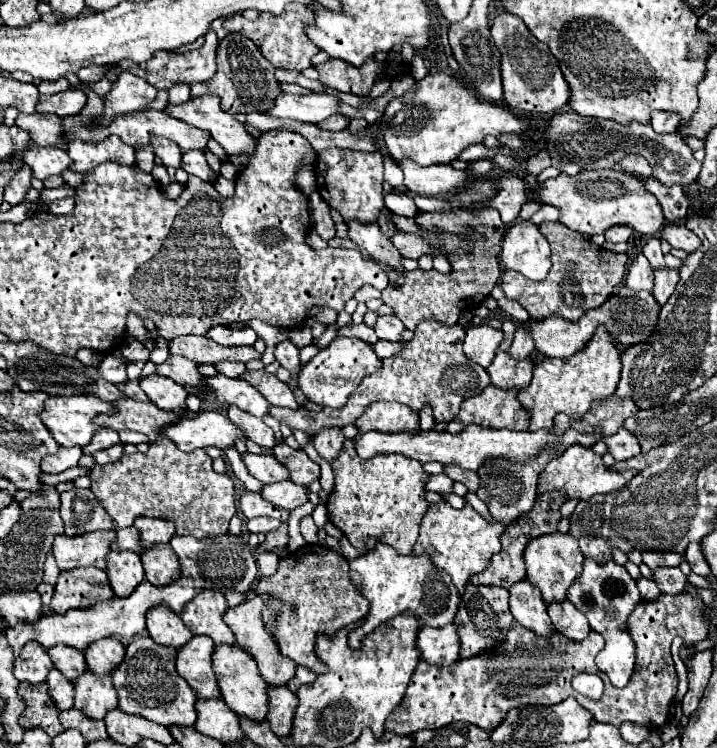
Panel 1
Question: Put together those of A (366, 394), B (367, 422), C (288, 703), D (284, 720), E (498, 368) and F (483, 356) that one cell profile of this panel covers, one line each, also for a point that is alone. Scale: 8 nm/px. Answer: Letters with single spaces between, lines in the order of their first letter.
A
B
C D
E
F

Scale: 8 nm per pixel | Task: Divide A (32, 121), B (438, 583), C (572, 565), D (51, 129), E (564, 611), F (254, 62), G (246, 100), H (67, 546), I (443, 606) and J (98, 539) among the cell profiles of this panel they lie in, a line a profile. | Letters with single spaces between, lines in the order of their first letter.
A D
B I
C
E
F G
H J

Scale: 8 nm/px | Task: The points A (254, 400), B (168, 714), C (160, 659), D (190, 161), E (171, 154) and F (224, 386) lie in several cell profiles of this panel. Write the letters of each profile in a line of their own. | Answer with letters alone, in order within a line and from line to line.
A F
B C
D
E

